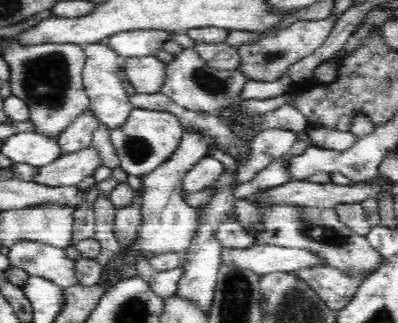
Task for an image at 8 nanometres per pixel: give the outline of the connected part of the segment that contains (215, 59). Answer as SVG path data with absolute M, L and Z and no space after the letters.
M186 31L175 32L175 38L183 47L195 49L209 67L218 70L237 69L241 64L238 50L221 42L219 44L207 44L206 42L195 42L187 36Z

